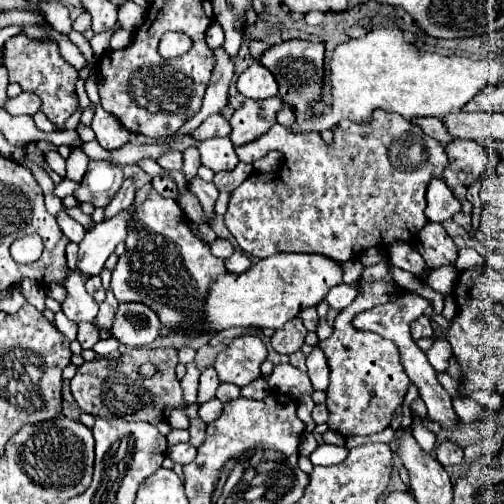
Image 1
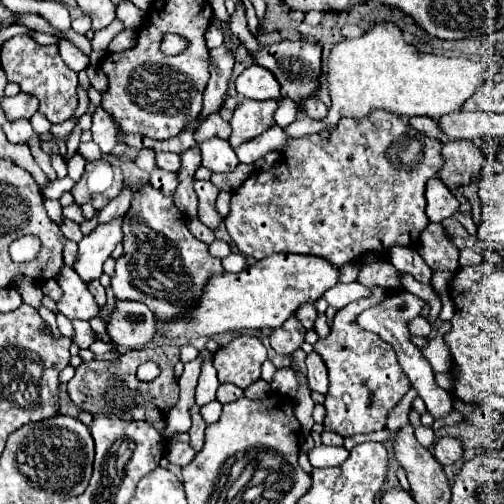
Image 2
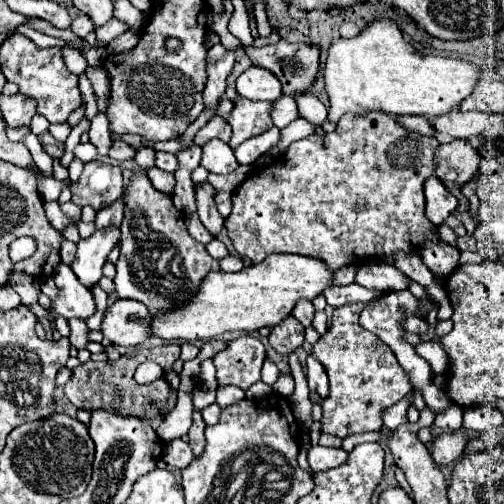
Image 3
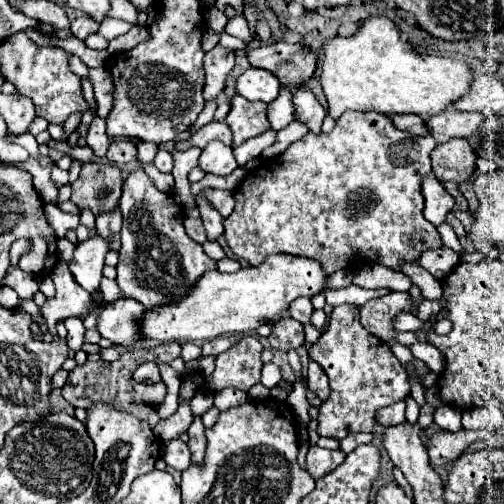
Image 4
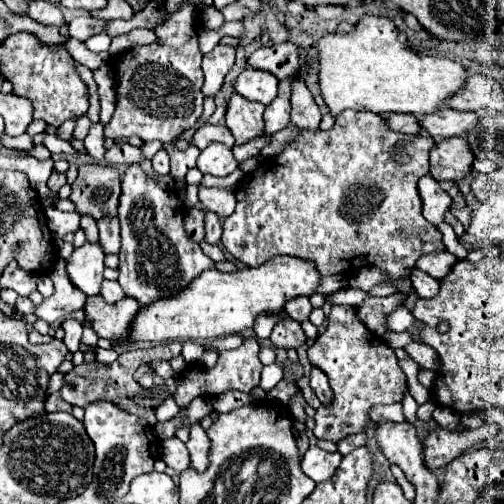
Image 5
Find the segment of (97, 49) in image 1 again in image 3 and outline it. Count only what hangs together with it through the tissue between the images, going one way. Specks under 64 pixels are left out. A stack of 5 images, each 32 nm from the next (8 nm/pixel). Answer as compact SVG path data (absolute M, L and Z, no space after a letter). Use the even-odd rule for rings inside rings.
M112 18L108 24L96 28L95 34L99 42L103 44L103 47L106 47L110 40L114 40L118 34L122 34L122 32L126 32L126 30L128 30L128 26L126 26L124 22Z

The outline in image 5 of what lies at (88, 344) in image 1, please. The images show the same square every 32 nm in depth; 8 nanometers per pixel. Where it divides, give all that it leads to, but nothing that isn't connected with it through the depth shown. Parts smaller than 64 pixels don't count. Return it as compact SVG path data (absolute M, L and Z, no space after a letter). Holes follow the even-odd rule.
M66 320L62 324L62 330L64 330L64 344L68 348L68 352L76 352L78 346L80 346L80 336L82 336L82 324L76 322L76 320Z

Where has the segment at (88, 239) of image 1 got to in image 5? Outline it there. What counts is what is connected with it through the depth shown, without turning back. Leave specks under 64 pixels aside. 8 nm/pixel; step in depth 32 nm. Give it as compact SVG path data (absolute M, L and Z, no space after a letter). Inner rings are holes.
M84 244L74 250L66 260L66 274L74 288L84 292L86 296L100 294L100 284L104 280L104 252L100 252L100 244Z

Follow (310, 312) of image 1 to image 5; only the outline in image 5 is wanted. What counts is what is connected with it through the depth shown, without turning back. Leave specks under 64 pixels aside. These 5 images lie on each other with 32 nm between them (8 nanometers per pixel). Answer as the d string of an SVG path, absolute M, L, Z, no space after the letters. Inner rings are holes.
M296 296L296 298L292 298L292 300L288 300L288 302L284 304L284 310L288 312L290 318L302 322L302 320L306 320L306 318L310 316L312 306L310 306L308 296Z

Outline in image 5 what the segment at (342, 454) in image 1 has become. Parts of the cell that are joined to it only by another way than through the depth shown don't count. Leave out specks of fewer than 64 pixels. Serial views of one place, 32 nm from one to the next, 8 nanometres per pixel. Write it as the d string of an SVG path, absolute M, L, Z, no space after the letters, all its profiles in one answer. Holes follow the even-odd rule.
M310 446L300 462L300 470L314 480L316 484L330 480L332 474L336 472L342 456L338 452L324 452L318 446Z

